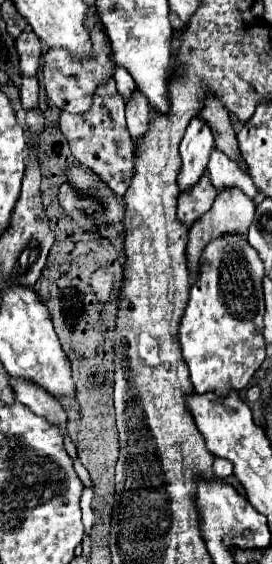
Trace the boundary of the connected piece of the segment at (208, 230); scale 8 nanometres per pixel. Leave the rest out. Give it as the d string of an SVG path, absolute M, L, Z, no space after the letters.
M240 188L218 190L212 210L208 210L210 218L198 218L190 228L190 242L186 248L190 272L196 274L200 254L210 238L222 236L226 232L246 234L254 218L254 210L256 204Z

